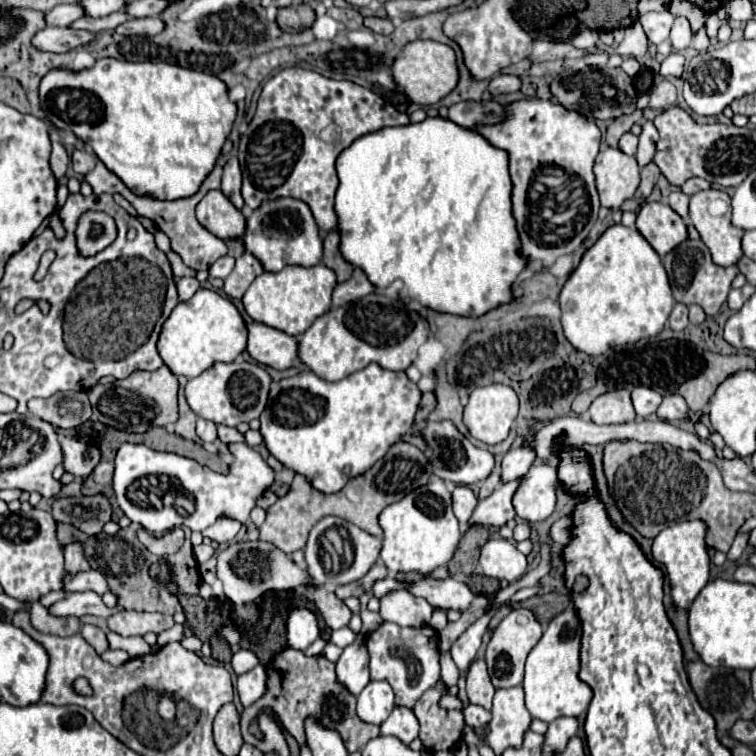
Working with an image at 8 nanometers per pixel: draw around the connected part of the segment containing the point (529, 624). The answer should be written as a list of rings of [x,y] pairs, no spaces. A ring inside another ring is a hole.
[[[525,608],[512,610],[492,632],[492,638],[486,648],[486,664],[488,664],[488,674],[492,678],[492,684],[496,688],[512,688],[518,686],[524,678],[524,662],[530,650],[538,644],[542,638],[542,626],[536,620],[536,616]]]

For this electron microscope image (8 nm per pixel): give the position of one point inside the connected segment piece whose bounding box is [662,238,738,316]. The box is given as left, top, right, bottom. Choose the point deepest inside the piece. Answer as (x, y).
(695, 279)

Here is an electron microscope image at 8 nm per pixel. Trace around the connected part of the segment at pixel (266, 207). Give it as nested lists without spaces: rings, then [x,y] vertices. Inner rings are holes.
[[[296,198],[266,200],[260,208],[248,214],[244,244],[268,272],[280,272],[288,264],[316,266],[322,260],[322,238],[310,208]]]

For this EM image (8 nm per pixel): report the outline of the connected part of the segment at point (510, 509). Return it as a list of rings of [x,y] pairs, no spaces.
[[[522,478],[504,482],[488,498],[480,500],[472,518],[470,518],[470,524],[504,526],[508,520],[512,520],[516,516],[514,506],[512,506],[512,498],[514,498],[520,482],[522,482]]]

